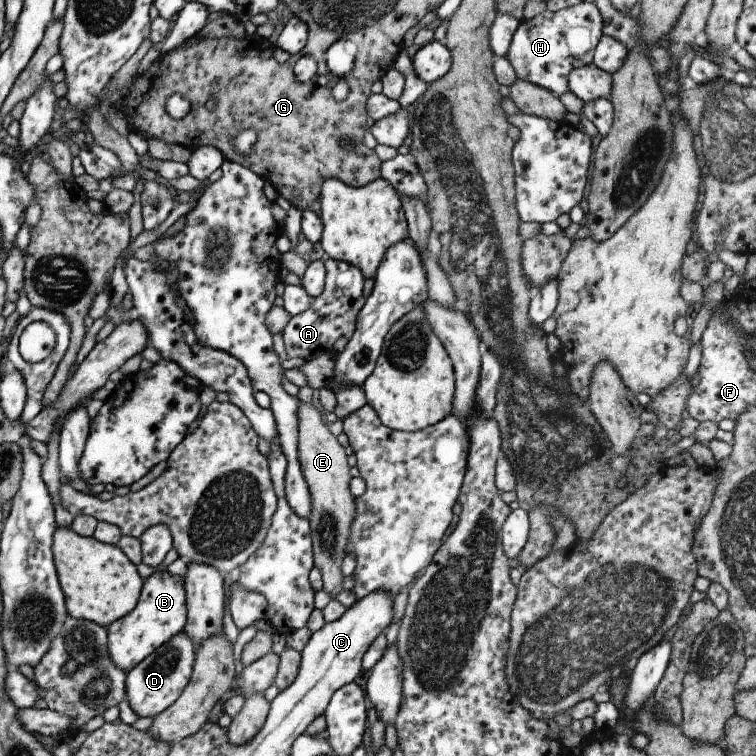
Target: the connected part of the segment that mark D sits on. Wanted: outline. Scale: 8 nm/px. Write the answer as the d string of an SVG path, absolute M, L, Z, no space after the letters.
M183 631L169 638L159 648L156 648L149 656L135 664L129 672L124 675L124 697L129 708L138 717L153 718L167 706L173 704L175 699L183 692L191 676L195 646Z

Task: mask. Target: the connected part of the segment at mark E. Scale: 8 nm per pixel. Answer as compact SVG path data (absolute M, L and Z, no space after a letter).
M299 403L297 408L297 456L301 474L306 482L309 496L309 532L312 540L313 566L320 574L323 590L334 597L339 594L345 576L340 570L341 560L345 556L345 546L349 540L349 526L357 512L355 498L349 494L349 465L343 447L321 420L316 403Z

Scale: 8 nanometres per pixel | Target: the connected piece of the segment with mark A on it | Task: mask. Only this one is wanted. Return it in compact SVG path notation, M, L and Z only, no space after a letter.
M324 257L322 263L324 268L323 292L313 299L313 304L305 312L290 317L281 332L287 358L301 355L307 360L314 359L325 349L332 351L333 344L339 338L349 340L355 328L355 318L365 302L361 296L364 278L357 266L328 257Z

